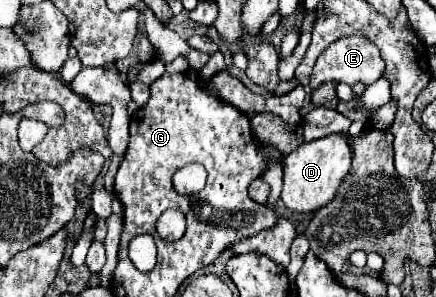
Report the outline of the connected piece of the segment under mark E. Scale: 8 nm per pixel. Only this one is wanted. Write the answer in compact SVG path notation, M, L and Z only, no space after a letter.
M344 36L338 38L336 42L332 42L316 60L314 70L312 70L312 78L310 78L310 86L316 88L318 84L326 82L326 80L336 80L336 82L344 82L344 84L354 84L354 82L362 82L362 84L374 84L384 72L384 60L380 56L378 46L374 46L368 38L362 36Z

